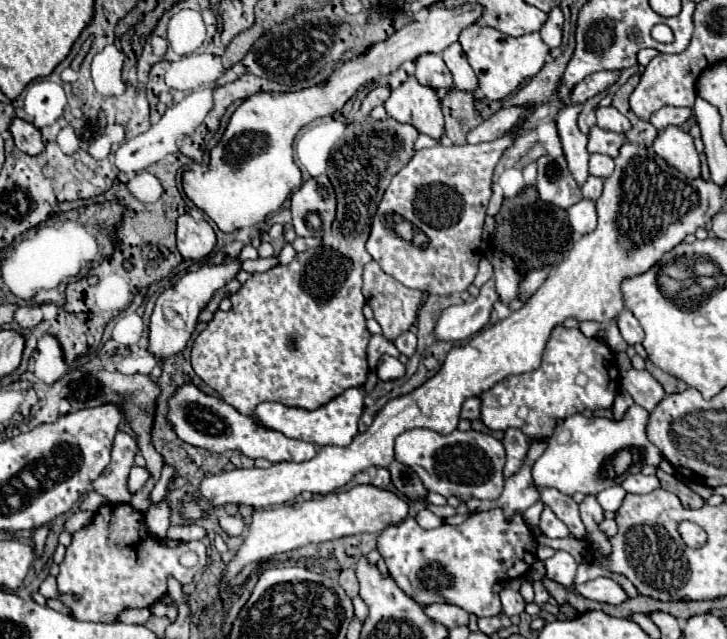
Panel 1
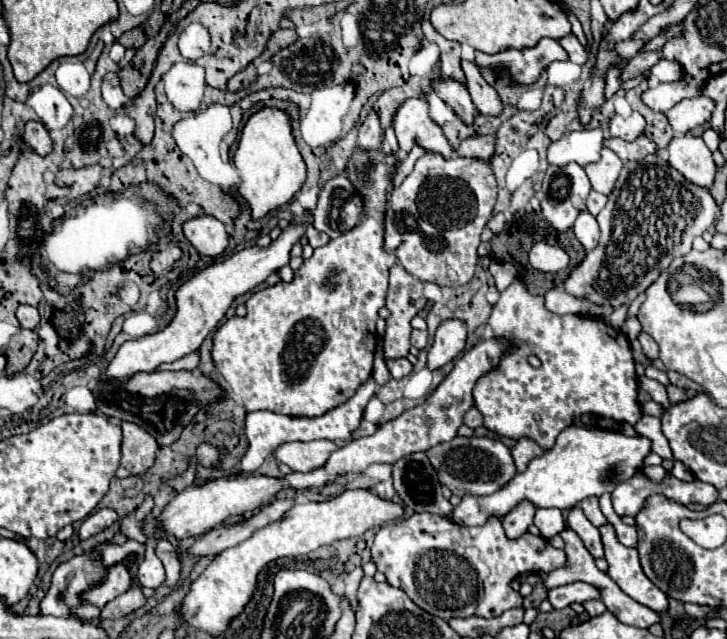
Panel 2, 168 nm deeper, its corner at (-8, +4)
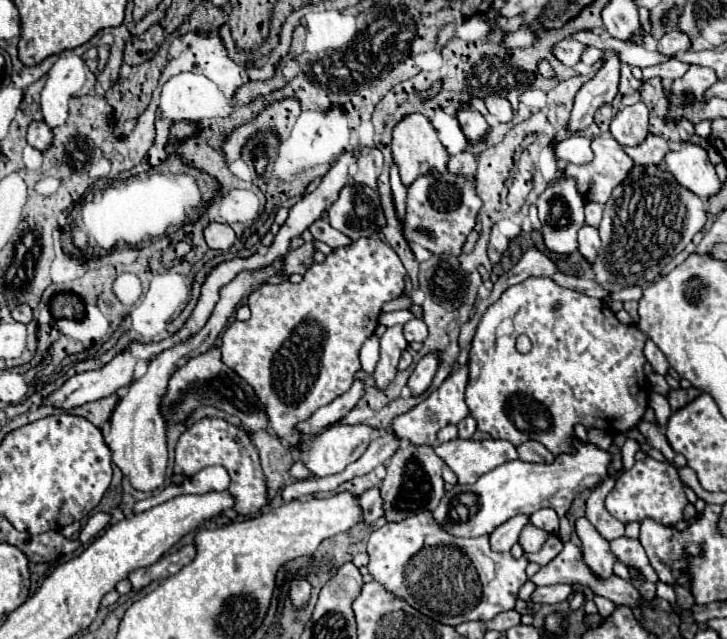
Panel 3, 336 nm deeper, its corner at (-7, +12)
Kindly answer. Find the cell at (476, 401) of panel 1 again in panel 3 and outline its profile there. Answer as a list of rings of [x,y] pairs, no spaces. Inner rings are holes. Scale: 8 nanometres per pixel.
[[[468,414],[464,420],[458,422],[458,428],[460,428],[460,432],[458,432],[460,438],[472,438],[472,434],[476,432],[476,420]]]

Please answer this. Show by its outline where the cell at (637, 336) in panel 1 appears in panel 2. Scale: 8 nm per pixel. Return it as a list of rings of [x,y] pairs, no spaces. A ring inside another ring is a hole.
[[[641,332],[639,342],[641,342],[643,352],[645,352],[645,356],[647,356],[647,358],[651,358],[651,360],[659,358],[659,346],[657,346],[657,342],[655,342],[647,332]]]

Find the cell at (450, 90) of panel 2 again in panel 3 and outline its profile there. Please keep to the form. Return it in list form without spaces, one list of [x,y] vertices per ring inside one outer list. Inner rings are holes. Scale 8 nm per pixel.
[[[464,106],[458,108],[458,114],[456,114],[458,122],[460,122],[460,128],[464,130],[466,138],[470,142],[478,142],[482,140],[484,132],[488,130],[488,124],[484,120],[484,116],[478,112],[478,110],[466,110]]]

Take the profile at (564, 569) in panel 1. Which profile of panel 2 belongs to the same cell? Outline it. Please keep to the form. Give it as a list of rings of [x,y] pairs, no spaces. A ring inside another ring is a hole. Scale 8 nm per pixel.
[[[413,514],[405,520],[397,520],[381,528],[375,534],[375,542],[371,548],[371,560],[379,572],[385,574],[387,584],[401,588],[421,610],[429,612],[431,616],[439,616],[443,620],[451,618],[497,618],[505,610],[519,608],[523,604],[523,596],[511,588],[511,582],[525,572],[541,572],[547,574],[555,568],[565,566],[567,558],[563,550],[553,548],[545,538],[523,534],[519,540],[509,540],[503,532],[503,526],[497,518],[487,520],[483,526],[465,528],[457,526],[451,520],[437,516],[437,514]]]

